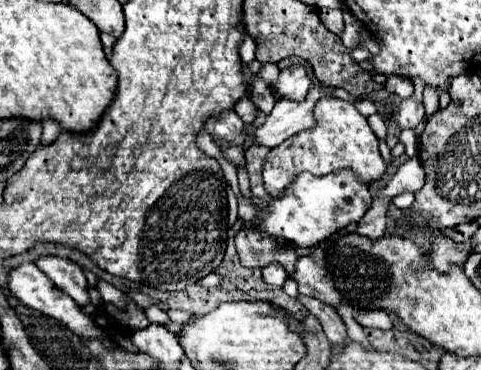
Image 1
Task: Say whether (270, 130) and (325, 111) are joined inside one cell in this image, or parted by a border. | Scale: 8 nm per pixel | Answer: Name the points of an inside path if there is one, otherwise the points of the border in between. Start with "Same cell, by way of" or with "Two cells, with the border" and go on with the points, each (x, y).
Two cells, with the border (271, 148), (281, 145), (287, 139), (297, 136), (303, 131), (316, 127), (314, 116), (316, 102), (319, 102), (320, 98), (334, 97)

